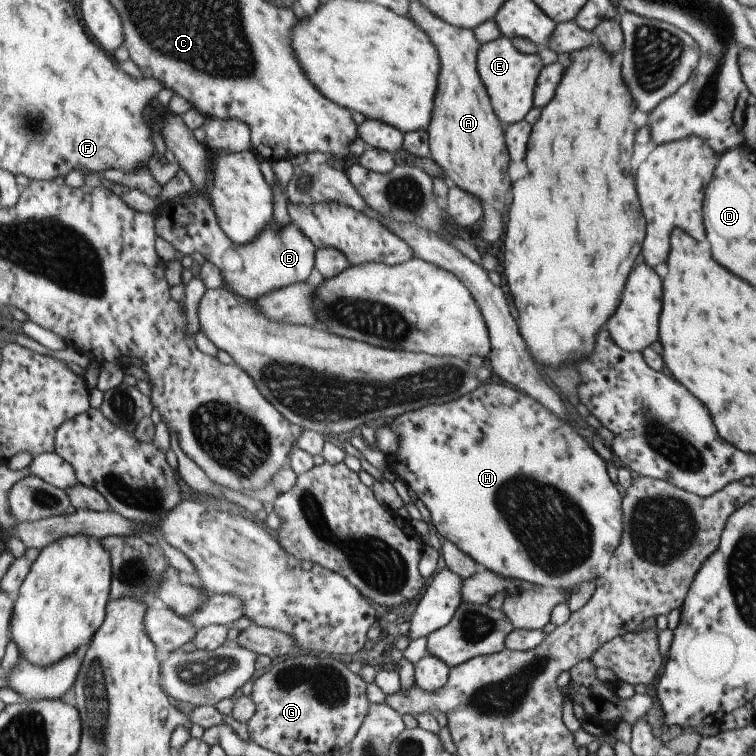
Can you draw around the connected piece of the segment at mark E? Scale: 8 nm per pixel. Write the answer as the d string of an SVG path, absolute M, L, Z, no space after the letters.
M499 37L479 46L475 54L475 70L479 73L481 84L487 92L487 98L499 122L503 124L519 122L531 110L535 78L539 76L541 68L541 60L537 54L517 52L508 38Z

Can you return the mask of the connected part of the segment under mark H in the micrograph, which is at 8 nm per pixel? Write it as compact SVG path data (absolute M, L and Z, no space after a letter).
M503 384L479 385L475 390L464 394L457 400L450 400L441 404L429 404L417 410L403 412L395 416L387 428L399 436L399 446L393 454L386 456L385 466L395 476L401 480L405 486L411 488L417 500L429 512L431 524L435 527L436 535L443 541L449 541L455 548L459 548L463 554L467 554L478 567L484 567L494 574L505 579L514 579L523 583L533 584L549 590L565 590L571 588L573 584L594 581L597 576L605 574L611 554L621 540L621 497L615 485L611 482L607 474L607 462L605 462L593 449L590 441L577 434L569 424L563 420L557 420L553 414L547 414L539 404L531 402L531 398L523 396L511 386Z

